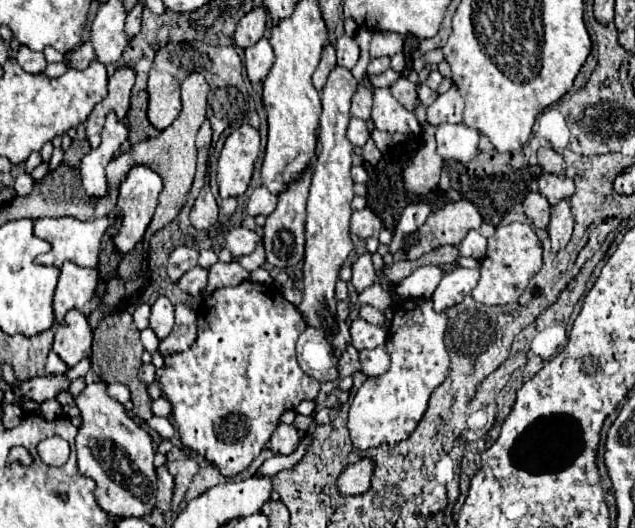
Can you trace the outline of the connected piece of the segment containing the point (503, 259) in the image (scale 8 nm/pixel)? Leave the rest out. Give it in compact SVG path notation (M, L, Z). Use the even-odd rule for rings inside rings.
M512 222L508 226L498 226L494 236L488 238L488 252L480 262L480 280L472 290L472 298L486 306L504 306L518 302L526 290L530 278L542 268L542 244L528 224Z

